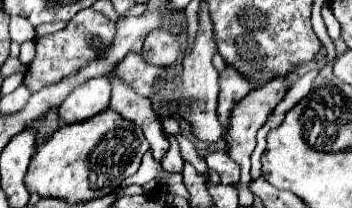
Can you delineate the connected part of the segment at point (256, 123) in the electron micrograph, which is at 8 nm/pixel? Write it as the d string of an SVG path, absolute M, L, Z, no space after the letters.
M283 77L283 79L273 79L273 81L265 83L263 87L251 91L249 95L245 95L245 97L237 103L237 107L233 109L233 115L231 115L231 121L229 121L229 131L227 131L227 141L229 141L229 147L231 147L229 157L241 165L241 181L245 183L245 187L247 187L247 183L251 181L251 177L249 177L249 169L251 169L249 157L251 157L251 153L253 153L253 149L255 149L255 135L257 135L257 131L267 123L267 119L273 115L277 103L279 103L279 101L285 97L285 93L289 91L289 85L291 85L291 81L289 81L287 77Z

